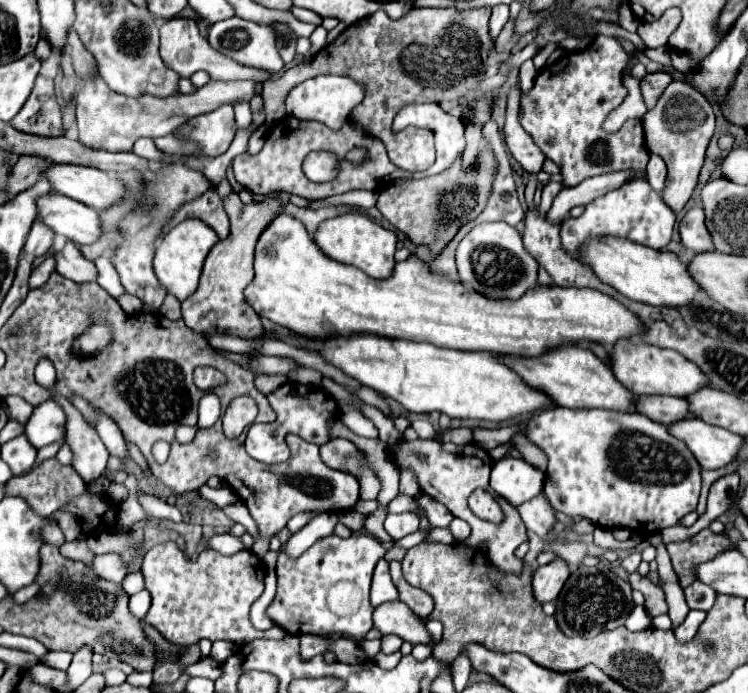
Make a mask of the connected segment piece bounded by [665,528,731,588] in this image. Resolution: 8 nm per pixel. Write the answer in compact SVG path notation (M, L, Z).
M703 528L701 532L697 532L689 540L667 544L665 548L667 548L669 556L671 556L671 564L673 564L673 570L677 572L681 588L687 588L695 580L693 568L697 564L715 558L729 544L731 542L729 542L727 536L713 534L709 528Z

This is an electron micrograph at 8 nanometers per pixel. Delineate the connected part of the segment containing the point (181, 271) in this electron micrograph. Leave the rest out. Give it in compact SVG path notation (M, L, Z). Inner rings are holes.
M189 218L189 220L183 220L181 224L173 226L161 238L161 244L159 244L159 248L155 252L155 258L153 258L155 274L157 274L159 282L167 288L167 292L175 294L179 300L185 300L189 294L193 294L197 290L197 280L201 276L205 256L209 254L209 250L217 242L219 242L217 234L203 220Z

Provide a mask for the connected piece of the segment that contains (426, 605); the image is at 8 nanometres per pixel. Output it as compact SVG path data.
M405 580L405 604L419 616L419 618L425 618L429 616L429 612L433 612L433 598L419 590L419 588L413 588L407 580Z

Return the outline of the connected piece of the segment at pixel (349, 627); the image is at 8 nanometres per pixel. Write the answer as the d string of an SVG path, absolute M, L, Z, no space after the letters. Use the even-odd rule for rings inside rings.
M361 534L361 536L349 536L349 538L339 538L339 536L325 536L317 540L303 556L297 560L291 560L287 554L279 554L277 560L277 594L267 610L271 620L281 626L289 634L315 634L315 636L329 636L329 634L349 634L357 636L355 640L361 640L371 628L373 628L373 606L369 602L369 584L371 584L371 574L379 558L385 556L385 548L381 542L373 536ZM339 580L351 580L357 582L359 588L363 590L363 604L357 614L349 618L335 616L327 604L327 590L339 582Z

